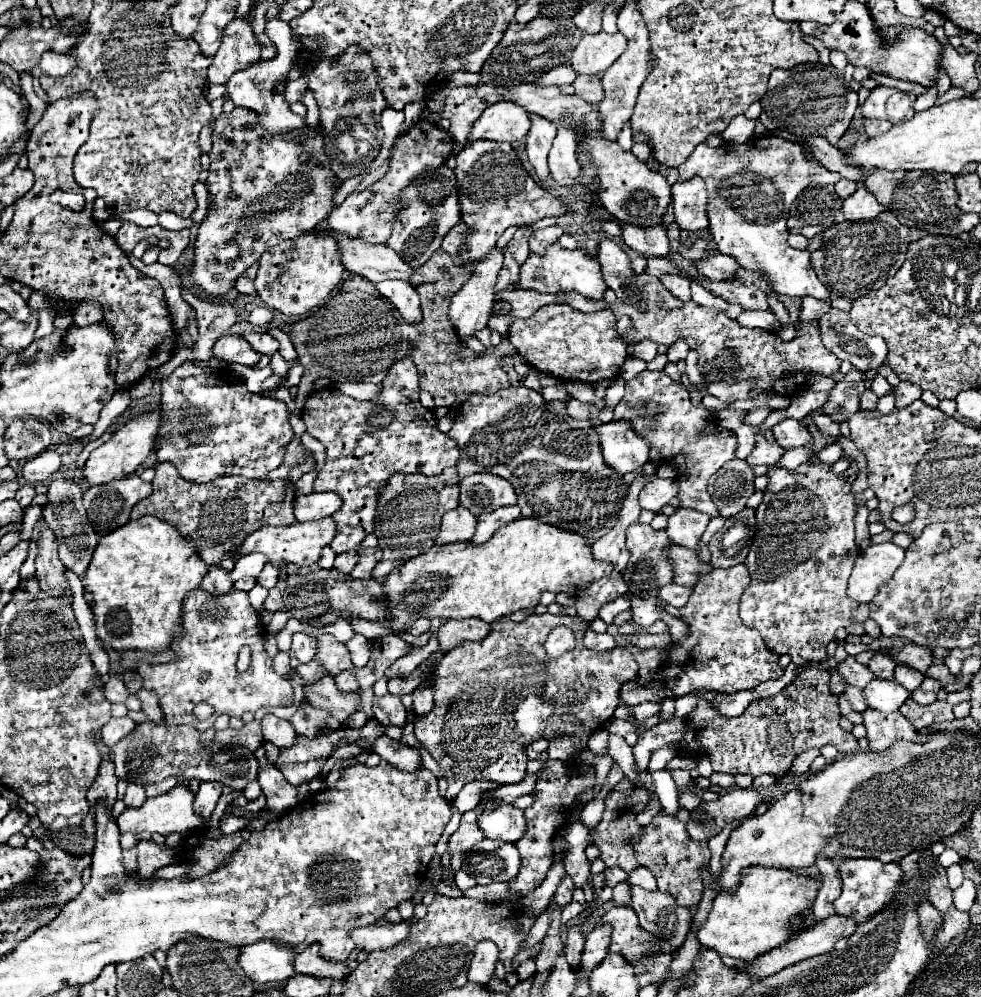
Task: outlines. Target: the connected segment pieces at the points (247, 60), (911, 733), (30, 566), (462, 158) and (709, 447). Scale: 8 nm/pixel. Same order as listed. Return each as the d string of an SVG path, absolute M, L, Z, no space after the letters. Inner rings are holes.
M248 18L232 20L226 26L226 36L222 38L222 46L214 56L212 66L207 69L207 81L210 84L226 84L234 72L244 70L258 60L260 50Z
M866 708L864 726L868 730L866 738L872 752L882 752L896 740L908 740L908 742L920 742L920 744L930 740L930 734L916 732L910 720L904 718L900 712L882 714L878 710Z
M30 542L30 552L28 552L28 558L24 560L22 570L20 570L22 580L26 580L26 576L34 576L34 558L36 558L36 544L34 544L34 542Z
M478 140L474 144L468 144L456 156L454 174L458 180L462 222L470 228L466 244L462 244L462 248L458 250L460 258L466 264L476 264L486 252L490 252L496 246L502 232L510 226L532 226L534 222L546 216L564 216L568 210L588 216L590 220L614 220L602 206L594 202L586 200L562 202L554 198L548 190L544 190L530 178L522 162L516 158L514 148L506 142Z
M644 370L630 382L626 382L626 396L614 408L618 420L628 420L634 430L650 442L650 460L652 462L672 462L678 470L680 480L680 506L694 508L698 512L706 512L710 516L718 516L718 508L710 500L706 492L706 484L710 476L722 468L728 460L734 460L736 450L736 434L716 426L710 412L706 408L698 408L690 402L689 394L684 386L678 386L664 372Z

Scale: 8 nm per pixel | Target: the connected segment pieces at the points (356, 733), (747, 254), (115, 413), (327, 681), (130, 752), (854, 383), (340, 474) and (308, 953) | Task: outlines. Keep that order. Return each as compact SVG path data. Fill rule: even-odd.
M370 718L362 728L350 730L348 740L354 742L354 744L358 744L362 750L368 750L368 748L374 744L376 736L384 736L384 730L386 730L386 728L384 728L382 724L378 724L374 718Z
M758 136L746 144L722 144L718 148L698 144L690 160L686 160L678 172L678 180L700 176L706 182L706 212L718 252L732 256L746 270L766 272L770 286L778 294L828 296L826 286L810 266L810 252L788 246L786 220L792 202L806 186L812 182L835 184L841 178L840 174L830 172L820 164L810 164L810 160L802 156L798 144L776 136Z
M118 390L114 396L112 396L112 400L110 400L110 404L102 410L102 414L100 414L100 420L94 424L94 430L82 440L84 444L86 442L92 442L92 440L96 440L96 438L100 438L102 434L104 434L104 430L110 426L110 422L114 420L114 418L118 418L126 408L130 406L130 396L128 396L128 390Z
M326 676L312 686L306 686L302 678L296 678L296 680L300 680L300 684L304 686L304 696L308 698L308 704L314 708L324 708L332 712L332 716L340 724L348 724L350 716L358 710L358 692L350 692L350 694L338 692L332 676Z
M144 688L136 694L142 704L142 712L146 714L146 720L136 724L134 732L130 736L122 738L114 748L114 764L116 764L116 776L120 780L138 782L138 784L154 784L162 782L168 776L180 776L184 780L190 778L210 778L216 782L222 782L224 786L232 786L234 790L242 790L252 780L252 772L258 772L258 760L254 754L238 744L226 746L220 742L202 742L198 736L200 732L192 726L166 726L164 712L160 710L156 696L152 692L146 692Z
M852 370L842 382L830 390L830 400L824 404L826 414L834 422L846 422L854 412L858 412L860 394L866 390L860 370Z
M404 356L402 360L398 360L390 372L386 374L386 378L380 384L380 394L370 400L370 402L358 402L346 394L340 392L312 392L302 408L302 420L306 424L306 430L312 438L320 440L326 448L326 462L320 468L316 480L314 480L314 492L338 492L344 500L342 510L338 510L332 518L338 524L338 534L334 536L330 548L334 552L348 552L354 550L368 534L374 532L374 522L376 522L376 506L378 506L378 496L382 492L382 488L386 486L388 478L394 472L402 472L402 474L426 474L426 476L436 476L440 474L444 468L448 466L456 466L458 458L460 458L460 448L456 444L456 440L452 440L450 436L442 434L436 428L436 416L426 410L420 404L420 380L418 380L418 372L416 366L412 362L412 358ZM372 404L376 406L386 406L390 410L396 410L396 418L392 420L392 424L388 424L386 428L376 428L376 426L368 426L366 424L366 416L372 412Z
M310 946L304 952L298 952L294 956L294 972L310 974L310 976L324 976L324 978L334 978L334 980L342 980L350 974L346 962L324 960L318 954L316 946Z

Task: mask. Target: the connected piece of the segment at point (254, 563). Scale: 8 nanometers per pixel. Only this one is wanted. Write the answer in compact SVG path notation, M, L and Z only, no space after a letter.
M246 554L240 560L236 560L236 566L230 572L230 578L238 580L242 576L258 576L266 562L268 562L268 556L264 554Z

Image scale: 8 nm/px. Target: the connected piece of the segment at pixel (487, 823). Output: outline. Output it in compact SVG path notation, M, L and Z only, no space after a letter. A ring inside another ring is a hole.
M486 794L482 796L482 802L486 804L486 812L480 816L478 824L486 838L496 838L502 842L516 842L526 832L526 820L524 812L514 808L508 802L492 800Z

